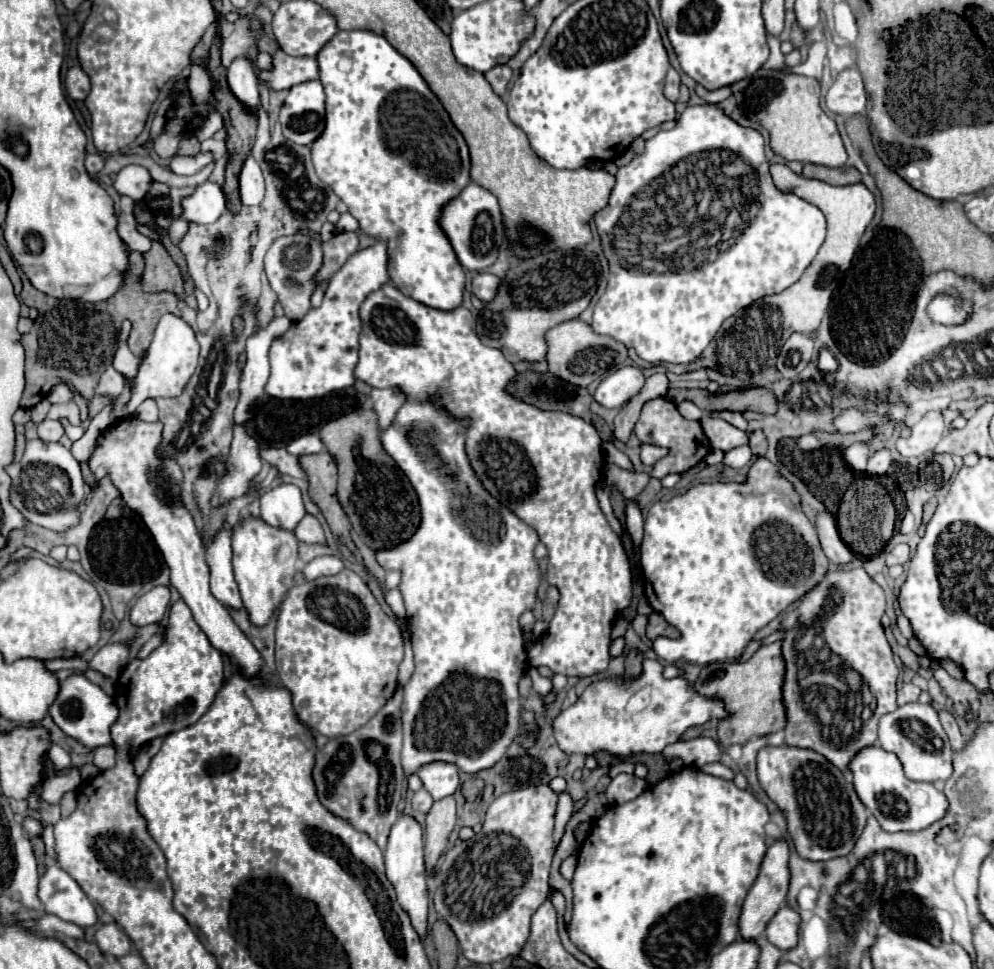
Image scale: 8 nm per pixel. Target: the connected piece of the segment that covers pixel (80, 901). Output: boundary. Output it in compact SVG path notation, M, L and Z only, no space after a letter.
M50 865L38 881L38 899L46 913L64 921L88 927L96 923L94 905L88 901L80 885L58 865Z

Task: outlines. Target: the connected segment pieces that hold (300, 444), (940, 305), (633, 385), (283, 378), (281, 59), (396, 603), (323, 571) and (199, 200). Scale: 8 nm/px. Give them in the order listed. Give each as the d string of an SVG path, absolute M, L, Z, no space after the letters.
M306 433L306 435L298 437L298 439L294 439L286 449L288 449L288 453L292 453L292 455L320 453L320 451L324 451L324 443L322 443L322 439L320 439L318 433Z
M938 295L930 303L930 317L938 323L946 323L946 325L962 323L968 317L968 313L970 313L970 305L946 295Z
M622 367L606 377L594 391L594 401L606 409L614 409L630 401L644 387L644 373L640 367Z
M376 241L372 247L356 251L332 277L322 305L318 309L310 309L300 321L294 321L292 327L272 343L268 351L270 379L266 383L266 393L270 397L308 401L354 385L358 335L362 331L358 309L368 293L390 283L386 263L386 241Z
M280 47L272 53L272 69L258 71L258 83L270 91L282 91L316 77L318 65L314 57L290 57Z
M398 589L386 591L386 603L388 603L388 607L392 609L392 613L394 613L398 619L406 619L404 601L402 601L402 595L400 595L400 591L398 591Z
M324 555L324 557L316 557L310 563L306 563L300 571L304 575L304 579L312 581L318 577L326 577L326 575L336 575L338 571L344 569L344 563L340 557L336 555Z
M206 181L196 191L182 199L180 219L188 223L214 223L222 215L222 187Z

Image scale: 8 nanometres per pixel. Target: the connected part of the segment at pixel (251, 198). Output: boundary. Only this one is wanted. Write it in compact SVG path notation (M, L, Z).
M252 155L246 157L246 161L242 163L242 173L238 181L242 205L260 205L264 197L264 177Z

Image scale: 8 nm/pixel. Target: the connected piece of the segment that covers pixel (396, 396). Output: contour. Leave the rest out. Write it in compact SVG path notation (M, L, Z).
M372 389L370 397L374 401L374 409L378 413L378 421L382 429L386 429L392 423L396 411L406 399L404 393L394 393L394 389Z

